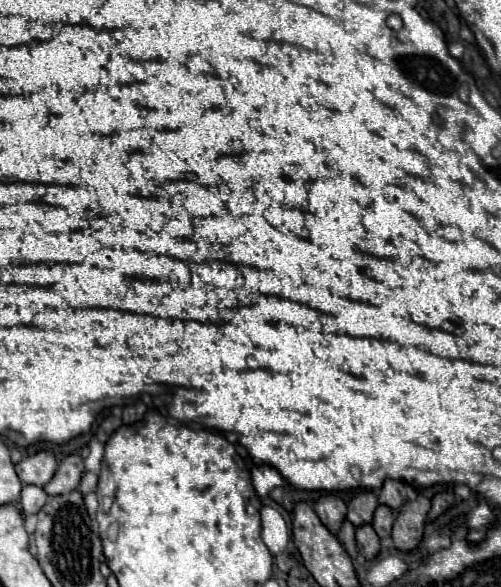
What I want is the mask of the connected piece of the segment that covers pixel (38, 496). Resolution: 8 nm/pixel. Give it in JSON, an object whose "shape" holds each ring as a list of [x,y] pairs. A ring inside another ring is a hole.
{"shape":[[[26,485],[22,489],[22,497],[20,497],[20,505],[22,505],[22,513],[24,515],[32,515],[32,513],[38,513],[44,505],[44,501],[48,499],[48,495],[44,493],[42,487],[36,487],[36,485]]]}

